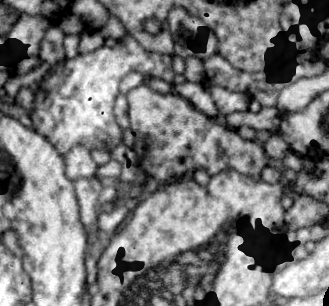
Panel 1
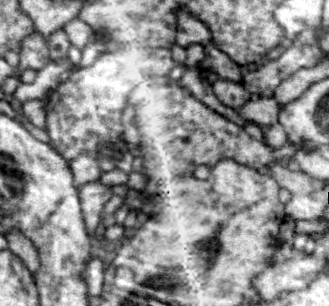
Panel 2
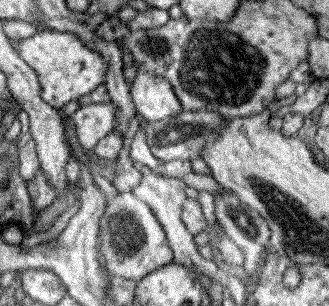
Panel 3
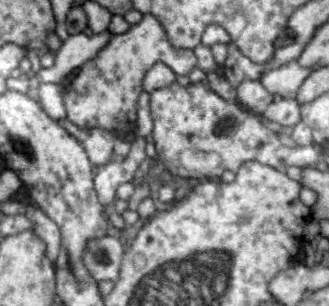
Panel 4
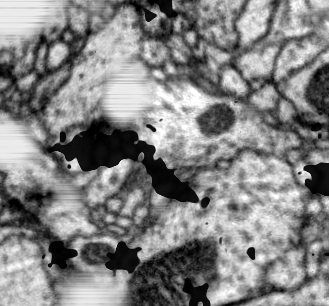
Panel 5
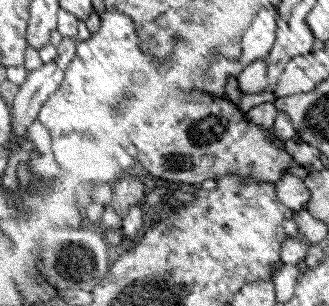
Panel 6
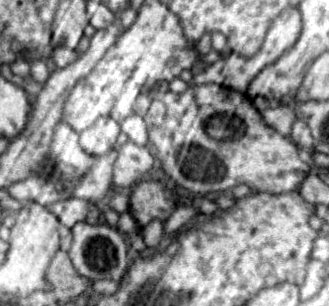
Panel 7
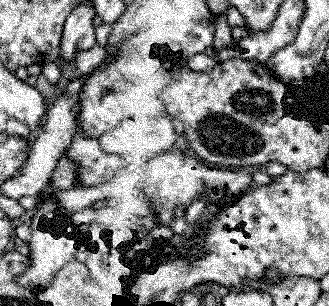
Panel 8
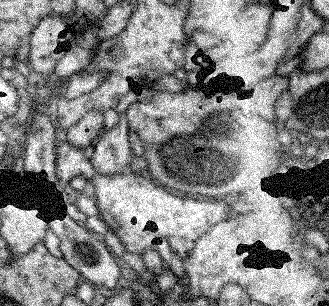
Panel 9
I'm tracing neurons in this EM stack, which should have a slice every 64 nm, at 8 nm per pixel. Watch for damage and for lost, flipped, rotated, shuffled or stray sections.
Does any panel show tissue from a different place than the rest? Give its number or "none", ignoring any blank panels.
3

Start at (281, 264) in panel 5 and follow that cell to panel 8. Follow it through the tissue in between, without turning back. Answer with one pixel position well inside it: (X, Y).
(294, 297)

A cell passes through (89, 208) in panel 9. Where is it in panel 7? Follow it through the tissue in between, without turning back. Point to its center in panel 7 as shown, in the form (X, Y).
(121, 203)

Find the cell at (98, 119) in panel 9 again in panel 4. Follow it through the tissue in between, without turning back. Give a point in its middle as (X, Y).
(99, 143)

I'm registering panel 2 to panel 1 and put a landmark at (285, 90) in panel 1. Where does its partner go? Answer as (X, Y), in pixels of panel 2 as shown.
(285, 82)

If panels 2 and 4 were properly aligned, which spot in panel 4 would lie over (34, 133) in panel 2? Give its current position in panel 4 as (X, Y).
(50, 115)

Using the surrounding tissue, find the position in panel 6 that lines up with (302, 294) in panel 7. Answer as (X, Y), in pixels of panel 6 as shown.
(273, 300)

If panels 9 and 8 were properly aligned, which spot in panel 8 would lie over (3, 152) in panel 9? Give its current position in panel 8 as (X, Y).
(30, 162)

